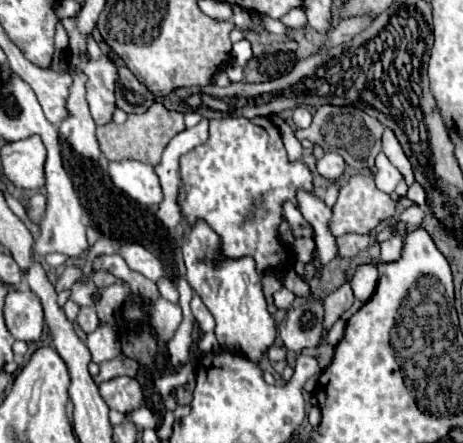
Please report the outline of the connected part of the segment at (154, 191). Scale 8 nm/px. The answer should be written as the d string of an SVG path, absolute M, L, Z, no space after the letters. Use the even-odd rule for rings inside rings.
M122 160L112 162L108 166L108 174L120 190L124 190L132 200L152 206L162 202L162 190L158 184L158 176L154 176L154 170L150 164L136 162L136 160Z

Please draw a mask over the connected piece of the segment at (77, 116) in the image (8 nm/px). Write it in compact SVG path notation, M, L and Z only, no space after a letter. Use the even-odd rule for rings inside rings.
M70 68L68 72L72 76L72 86L70 86L70 94L66 100L68 118L62 120L60 132L70 142L76 154L98 160L100 148L98 148L96 134L94 134L96 124L88 120L90 110L86 102L86 74L82 74L82 70L78 68Z

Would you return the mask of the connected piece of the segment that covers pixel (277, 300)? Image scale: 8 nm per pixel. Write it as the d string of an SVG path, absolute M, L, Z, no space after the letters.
M282 288L282 290L278 290L278 292L274 294L274 304L276 304L278 310L288 310L288 308L292 306L294 298L296 298L296 296L294 296L290 290Z

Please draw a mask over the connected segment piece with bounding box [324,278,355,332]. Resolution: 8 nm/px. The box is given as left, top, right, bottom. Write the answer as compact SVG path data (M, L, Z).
M346 278L342 282L340 288L336 288L334 292L330 292L326 298L324 298L324 304L326 304L326 328L324 332L340 318L340 314L344 310L348 310L352 306L355 297L352 296L352 286L350 286L350 280Z

